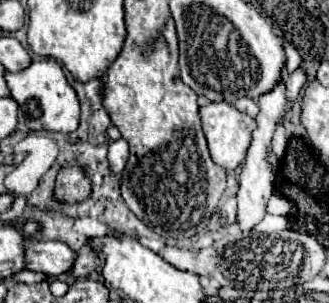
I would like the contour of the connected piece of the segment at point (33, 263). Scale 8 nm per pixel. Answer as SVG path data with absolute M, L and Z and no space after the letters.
M35 241L25 247L25 269L57 277L73 265L73 251L63 241Z

